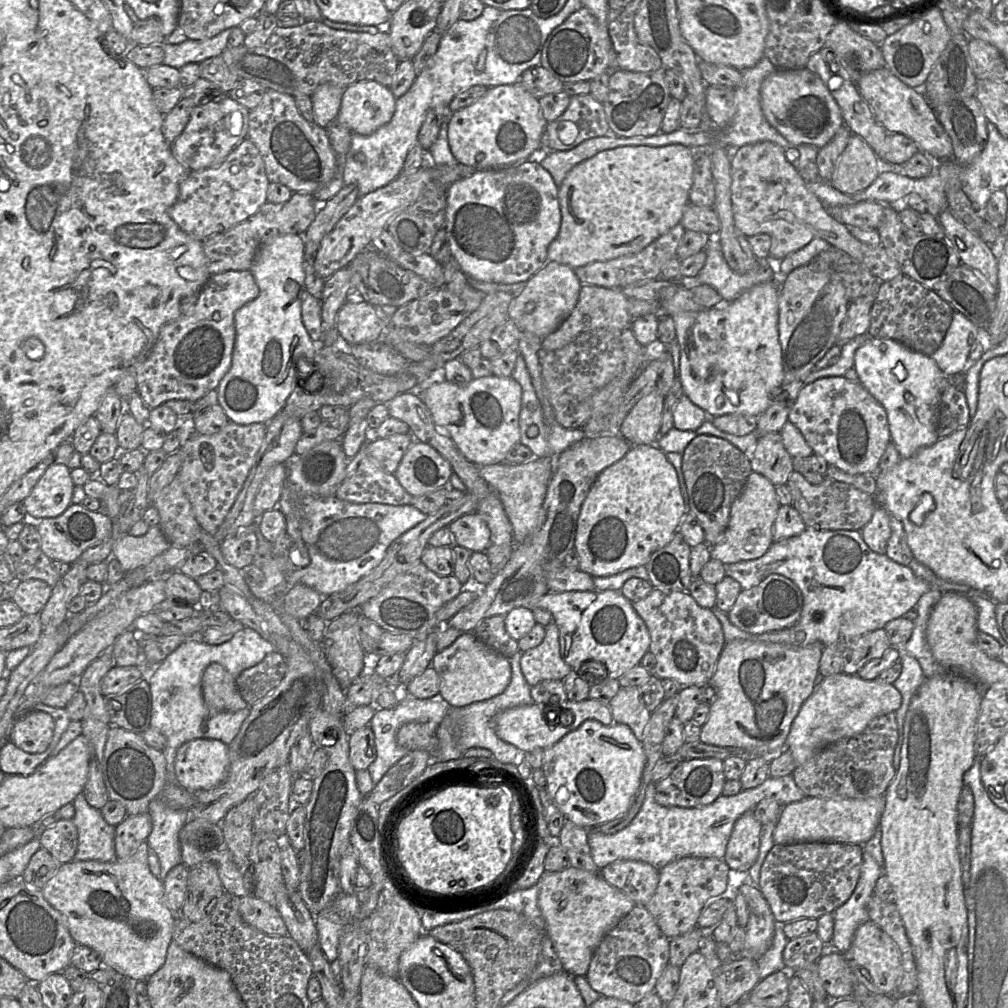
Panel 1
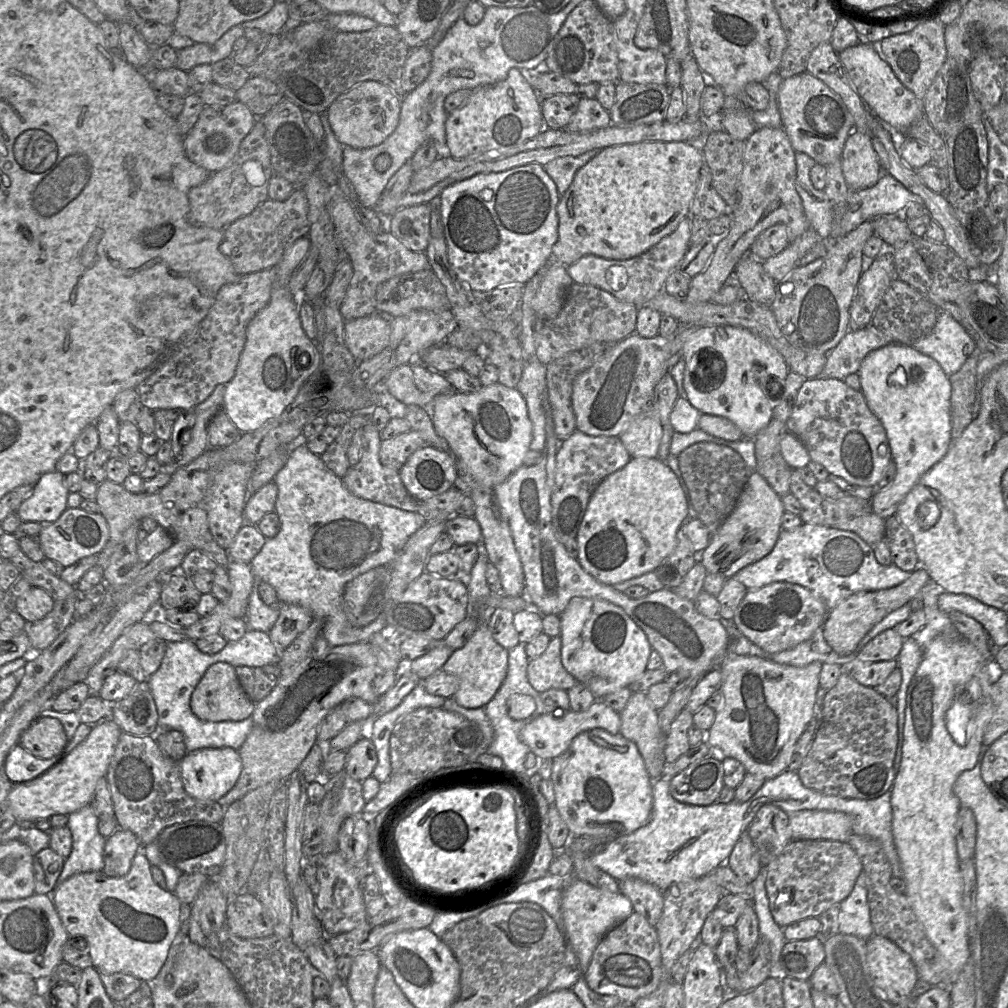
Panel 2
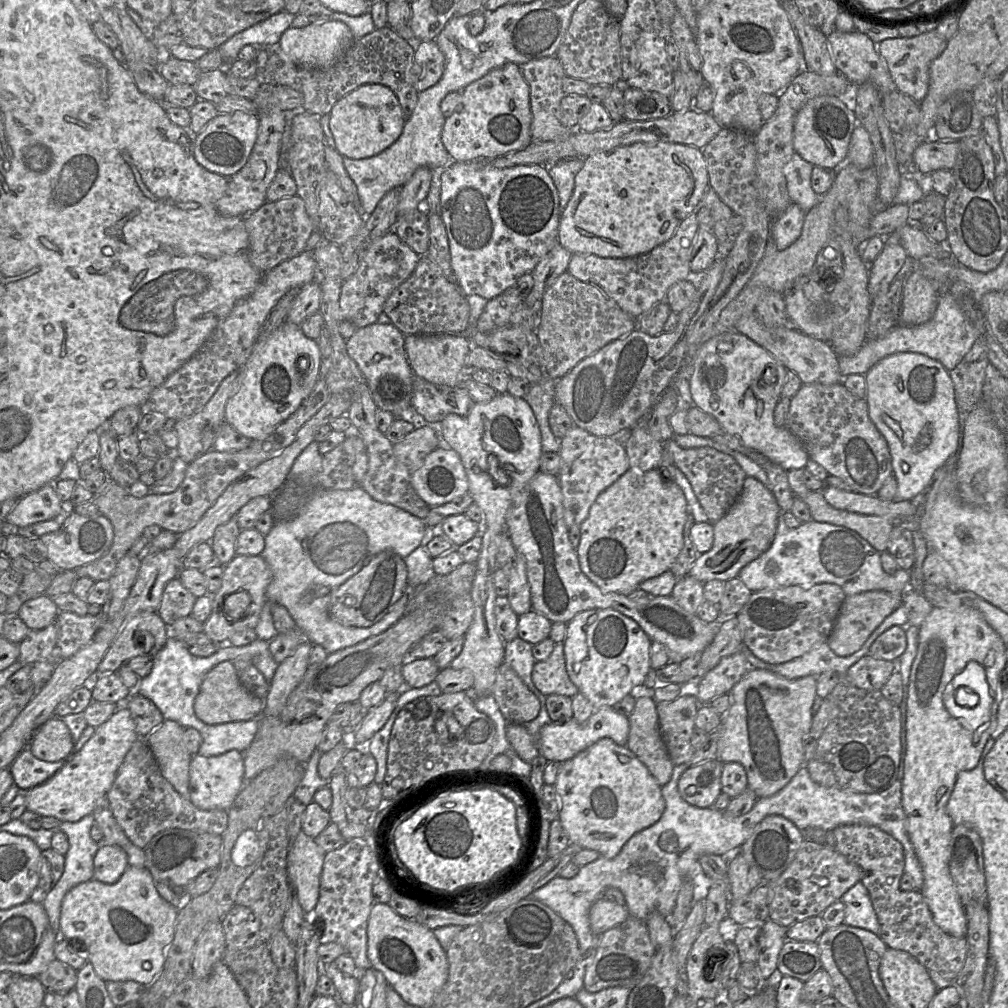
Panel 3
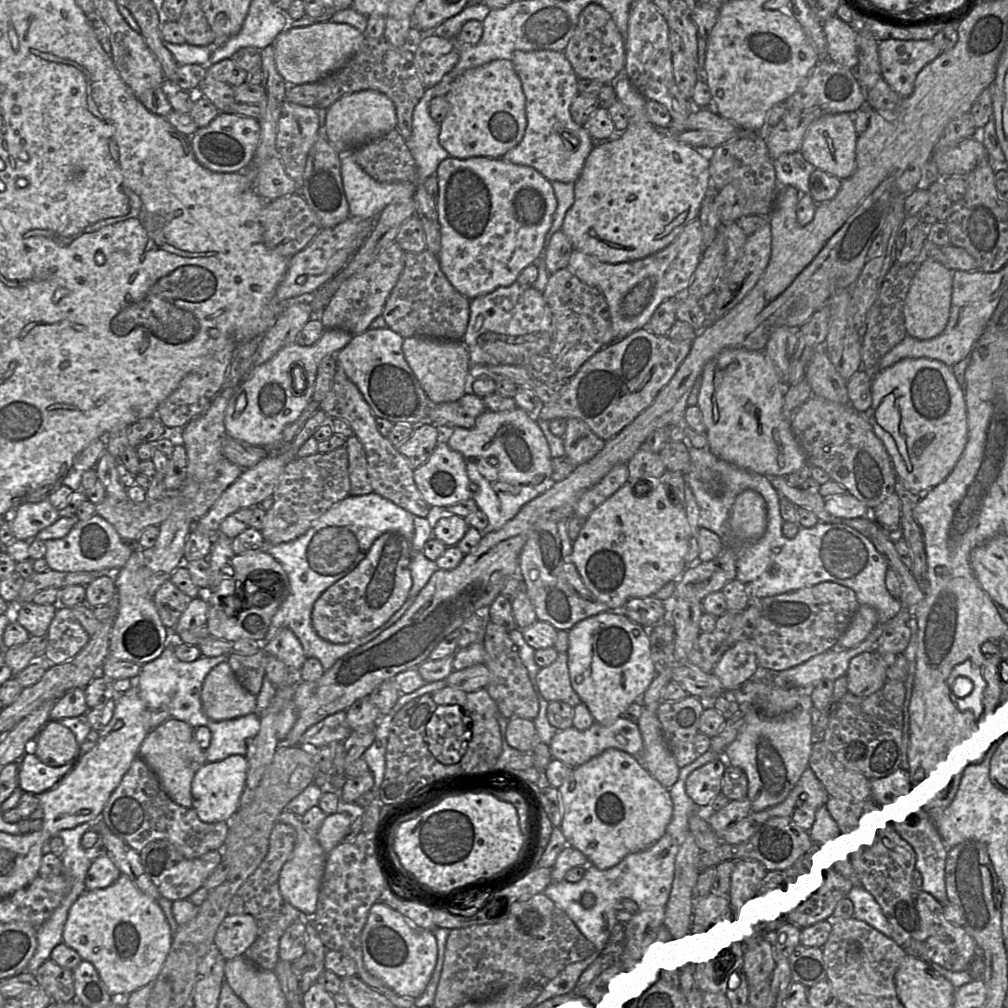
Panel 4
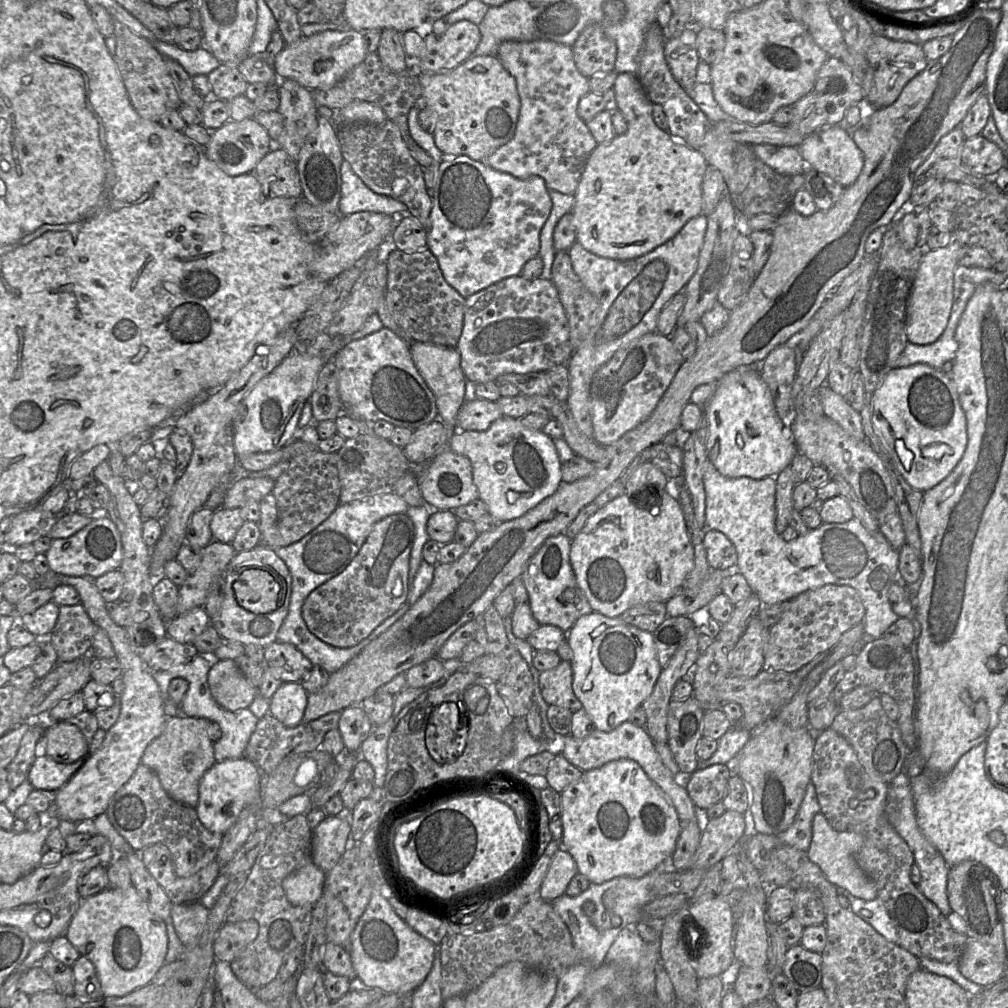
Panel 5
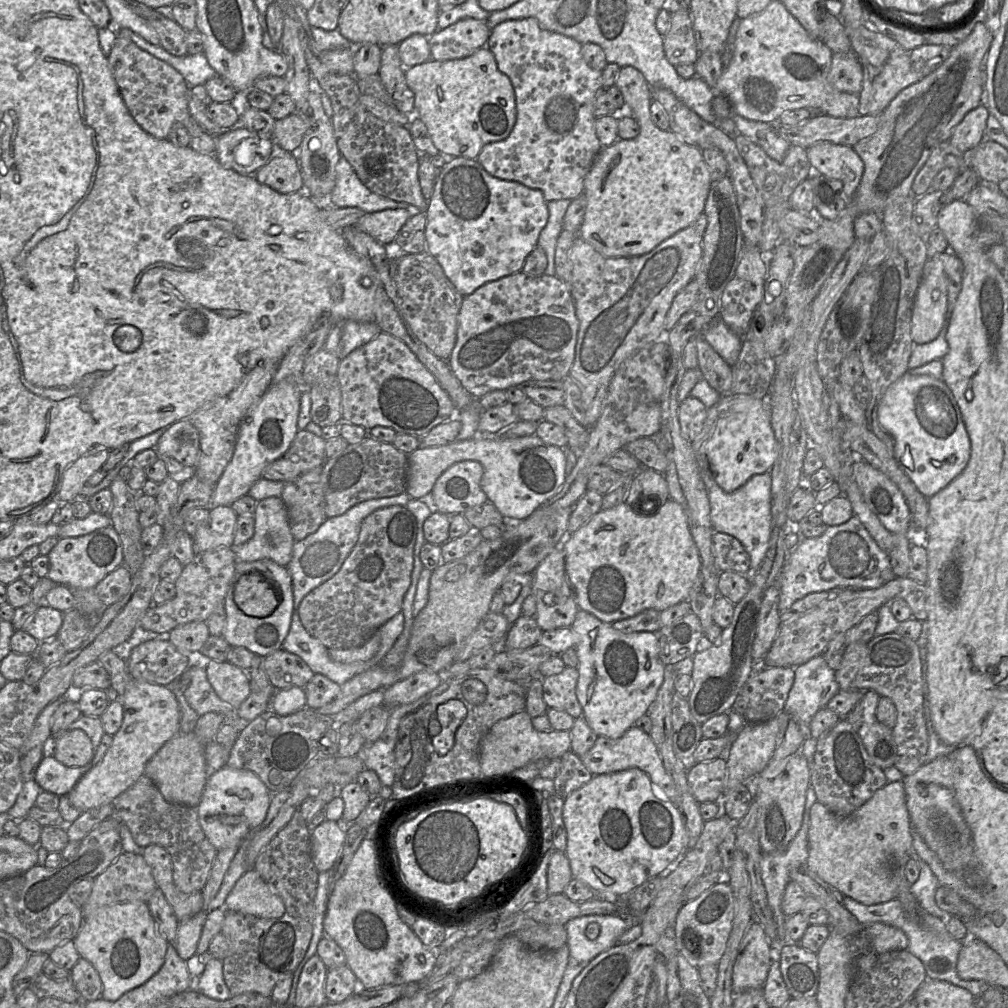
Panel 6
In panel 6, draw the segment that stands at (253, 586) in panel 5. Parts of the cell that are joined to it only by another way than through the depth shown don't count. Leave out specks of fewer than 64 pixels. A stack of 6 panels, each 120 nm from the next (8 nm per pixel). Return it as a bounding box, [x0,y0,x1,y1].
[234,572,278,617]

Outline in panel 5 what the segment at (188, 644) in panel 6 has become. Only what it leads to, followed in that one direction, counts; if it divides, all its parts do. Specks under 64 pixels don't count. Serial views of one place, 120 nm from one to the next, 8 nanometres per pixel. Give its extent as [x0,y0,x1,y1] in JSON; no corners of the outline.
[167,607,211,644]

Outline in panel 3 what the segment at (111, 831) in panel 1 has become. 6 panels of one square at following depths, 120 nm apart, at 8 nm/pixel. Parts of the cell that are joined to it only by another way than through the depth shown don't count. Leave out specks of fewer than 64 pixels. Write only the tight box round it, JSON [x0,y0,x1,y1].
[41,814,100,933]

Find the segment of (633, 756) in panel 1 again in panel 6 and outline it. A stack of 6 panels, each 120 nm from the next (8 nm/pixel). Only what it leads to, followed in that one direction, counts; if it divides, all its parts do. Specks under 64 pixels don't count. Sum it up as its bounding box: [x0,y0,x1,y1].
[563,768,688,897]

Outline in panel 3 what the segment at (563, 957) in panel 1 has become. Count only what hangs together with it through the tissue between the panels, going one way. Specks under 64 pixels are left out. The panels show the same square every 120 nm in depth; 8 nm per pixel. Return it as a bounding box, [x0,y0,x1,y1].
[589,898,630,936]

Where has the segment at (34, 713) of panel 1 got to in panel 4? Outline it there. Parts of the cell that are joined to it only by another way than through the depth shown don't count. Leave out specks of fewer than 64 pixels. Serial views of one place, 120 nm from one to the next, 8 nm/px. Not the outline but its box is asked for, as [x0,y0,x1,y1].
[31,719,80,766]

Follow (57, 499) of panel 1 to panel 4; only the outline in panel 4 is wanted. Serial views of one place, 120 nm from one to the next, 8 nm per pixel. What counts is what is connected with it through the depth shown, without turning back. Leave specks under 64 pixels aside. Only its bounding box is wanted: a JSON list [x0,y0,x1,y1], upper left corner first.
[9,498,58,541]

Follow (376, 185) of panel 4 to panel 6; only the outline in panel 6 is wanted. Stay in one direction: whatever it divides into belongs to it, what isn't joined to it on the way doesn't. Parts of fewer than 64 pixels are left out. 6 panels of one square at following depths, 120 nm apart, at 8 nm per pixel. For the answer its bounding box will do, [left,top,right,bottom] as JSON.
[328,155,409,213]

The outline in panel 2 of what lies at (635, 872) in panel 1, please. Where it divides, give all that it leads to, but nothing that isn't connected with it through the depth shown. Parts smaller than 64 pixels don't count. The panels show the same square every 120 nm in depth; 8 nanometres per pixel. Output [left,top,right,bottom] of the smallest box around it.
[618,878,663,927]

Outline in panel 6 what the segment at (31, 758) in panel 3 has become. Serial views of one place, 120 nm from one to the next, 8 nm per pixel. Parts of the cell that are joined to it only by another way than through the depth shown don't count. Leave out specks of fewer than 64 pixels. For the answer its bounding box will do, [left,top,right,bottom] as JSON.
[34,756,94,797]

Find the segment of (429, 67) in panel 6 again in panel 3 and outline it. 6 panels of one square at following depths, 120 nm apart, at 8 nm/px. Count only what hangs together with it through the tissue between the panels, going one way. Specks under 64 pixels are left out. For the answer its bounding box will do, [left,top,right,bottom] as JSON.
[441,62,532,161]

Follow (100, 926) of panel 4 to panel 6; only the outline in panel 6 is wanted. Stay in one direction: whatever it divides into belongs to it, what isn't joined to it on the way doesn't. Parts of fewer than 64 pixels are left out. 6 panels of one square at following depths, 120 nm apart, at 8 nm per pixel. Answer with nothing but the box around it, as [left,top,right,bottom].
[73,900,169,1001]

